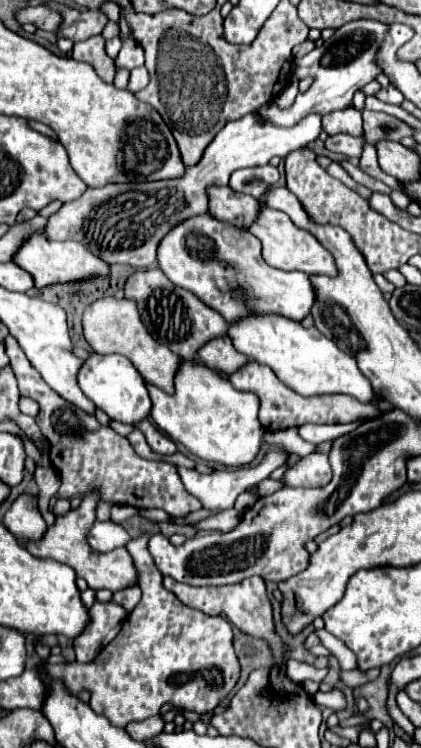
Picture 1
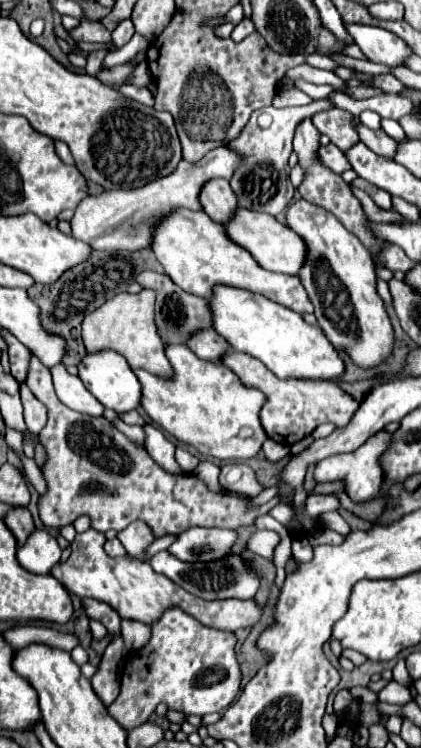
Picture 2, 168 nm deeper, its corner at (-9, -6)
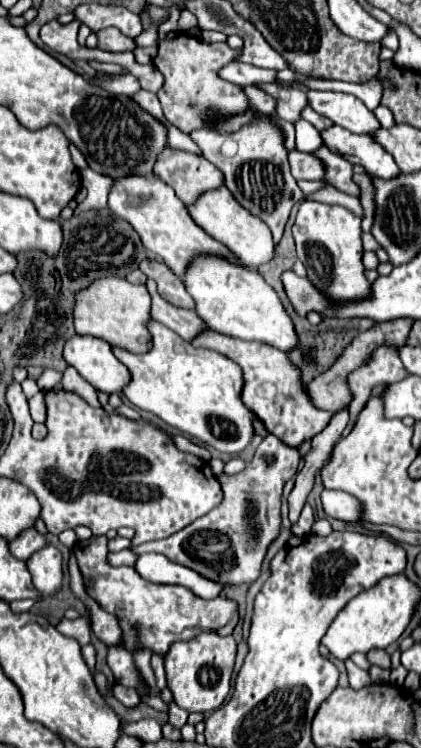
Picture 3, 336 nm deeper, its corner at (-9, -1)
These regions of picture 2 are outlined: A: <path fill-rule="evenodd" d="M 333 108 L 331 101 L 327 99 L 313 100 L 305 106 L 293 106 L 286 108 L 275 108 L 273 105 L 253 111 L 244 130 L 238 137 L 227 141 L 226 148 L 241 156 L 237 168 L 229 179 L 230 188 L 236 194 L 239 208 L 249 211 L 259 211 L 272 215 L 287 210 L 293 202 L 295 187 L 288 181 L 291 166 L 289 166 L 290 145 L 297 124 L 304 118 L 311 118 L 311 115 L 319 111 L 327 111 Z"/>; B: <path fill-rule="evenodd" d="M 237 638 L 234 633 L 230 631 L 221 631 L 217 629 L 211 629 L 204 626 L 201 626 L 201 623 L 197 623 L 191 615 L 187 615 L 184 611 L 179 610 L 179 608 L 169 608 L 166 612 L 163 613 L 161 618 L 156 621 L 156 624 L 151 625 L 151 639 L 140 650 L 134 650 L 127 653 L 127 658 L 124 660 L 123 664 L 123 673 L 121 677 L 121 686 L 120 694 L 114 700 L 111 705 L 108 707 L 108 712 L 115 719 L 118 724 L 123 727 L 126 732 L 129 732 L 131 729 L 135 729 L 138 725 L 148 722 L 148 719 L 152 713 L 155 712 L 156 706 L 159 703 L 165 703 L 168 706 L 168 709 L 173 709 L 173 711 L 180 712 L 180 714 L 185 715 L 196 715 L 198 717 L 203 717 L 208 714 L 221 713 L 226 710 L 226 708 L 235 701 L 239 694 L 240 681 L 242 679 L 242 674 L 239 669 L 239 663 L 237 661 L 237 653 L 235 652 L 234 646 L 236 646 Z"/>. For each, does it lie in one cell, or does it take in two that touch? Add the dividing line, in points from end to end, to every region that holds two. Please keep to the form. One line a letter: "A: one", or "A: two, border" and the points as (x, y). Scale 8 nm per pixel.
A: one
B: one

